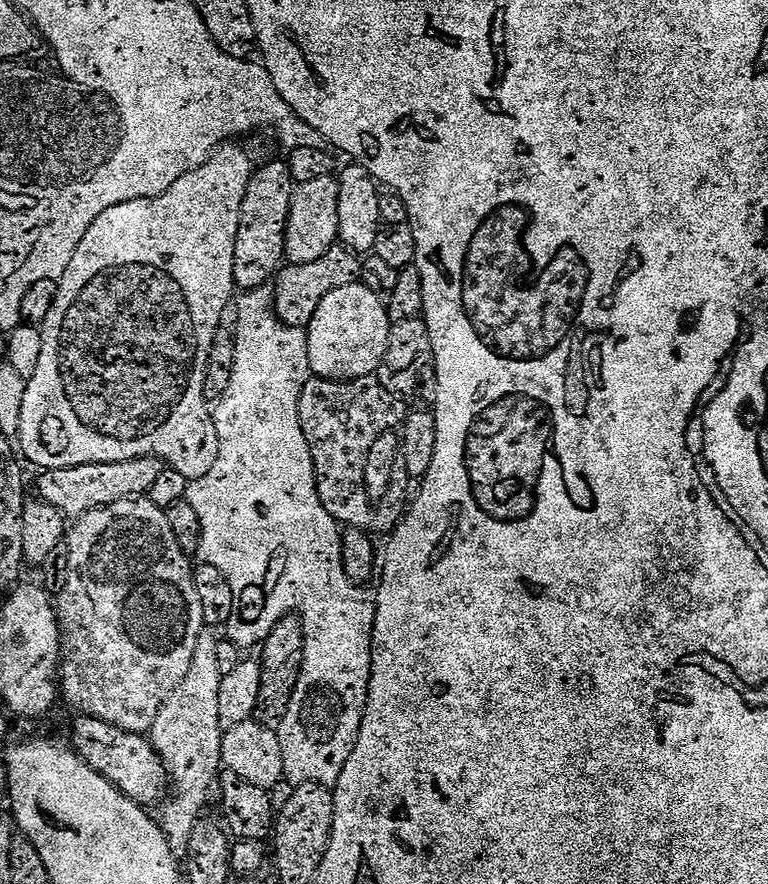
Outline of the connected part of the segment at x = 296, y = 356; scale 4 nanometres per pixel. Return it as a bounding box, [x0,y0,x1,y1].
[187,286,376,789]

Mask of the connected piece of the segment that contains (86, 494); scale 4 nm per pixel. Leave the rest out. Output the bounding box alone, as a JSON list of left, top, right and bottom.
[39,456,165,518]

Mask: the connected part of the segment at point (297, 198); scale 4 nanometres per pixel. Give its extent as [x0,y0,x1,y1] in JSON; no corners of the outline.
[284,176,339,264]

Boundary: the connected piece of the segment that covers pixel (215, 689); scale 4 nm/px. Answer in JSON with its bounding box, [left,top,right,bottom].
[150,654,225,857]

